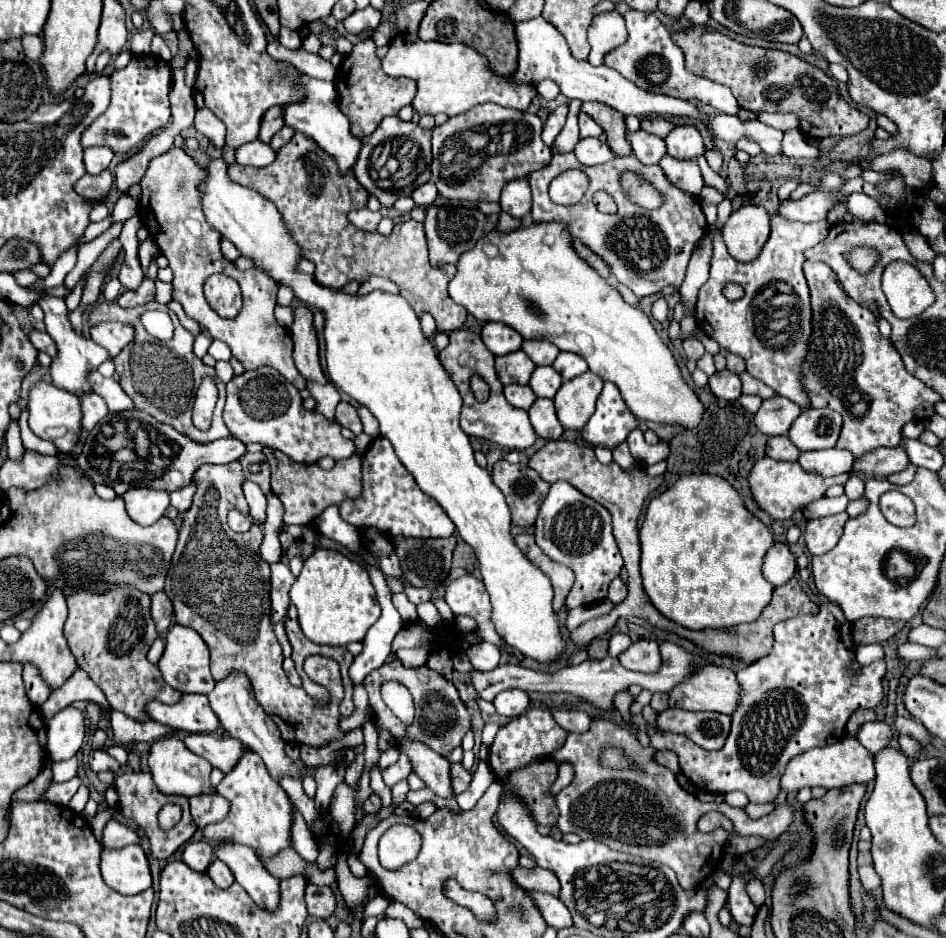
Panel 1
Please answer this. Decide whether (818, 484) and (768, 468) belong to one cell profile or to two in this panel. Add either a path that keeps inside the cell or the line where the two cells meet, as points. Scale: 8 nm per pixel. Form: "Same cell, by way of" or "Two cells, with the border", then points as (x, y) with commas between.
Same cell, by way of (795, 481), (771, 484)

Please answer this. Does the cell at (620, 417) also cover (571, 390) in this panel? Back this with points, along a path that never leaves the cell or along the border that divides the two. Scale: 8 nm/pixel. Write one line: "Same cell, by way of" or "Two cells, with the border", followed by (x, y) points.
Two cells, with the border (581, 432), (594, 414), (598, 397), (602, 392), (605, 382)

